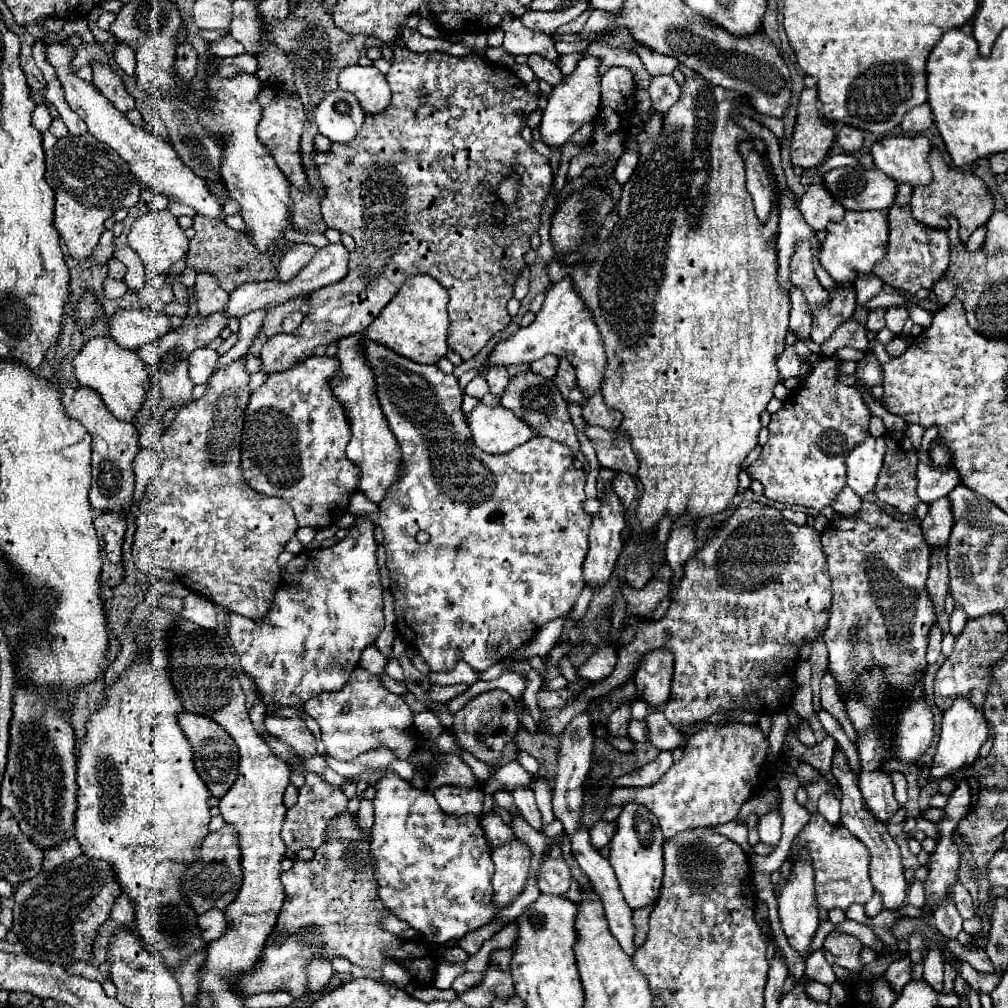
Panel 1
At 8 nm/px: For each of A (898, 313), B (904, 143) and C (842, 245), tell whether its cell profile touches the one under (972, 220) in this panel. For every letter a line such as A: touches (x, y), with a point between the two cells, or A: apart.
A: apart
B: touches (930, 169)
C: apart

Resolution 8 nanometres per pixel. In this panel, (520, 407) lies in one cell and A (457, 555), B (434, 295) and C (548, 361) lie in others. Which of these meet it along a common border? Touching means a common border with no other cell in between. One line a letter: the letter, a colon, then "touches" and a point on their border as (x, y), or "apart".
A: touches (559, 442)
B: apart
C: touches (540, 374)

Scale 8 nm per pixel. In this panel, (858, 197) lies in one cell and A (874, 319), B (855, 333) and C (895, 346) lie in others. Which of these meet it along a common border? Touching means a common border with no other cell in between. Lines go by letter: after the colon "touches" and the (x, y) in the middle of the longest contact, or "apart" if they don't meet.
A: apart
B: apart
C: apart

